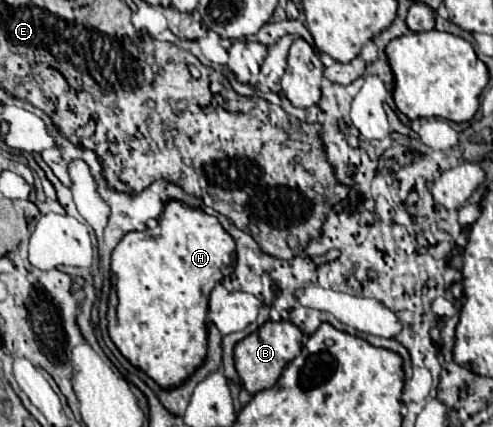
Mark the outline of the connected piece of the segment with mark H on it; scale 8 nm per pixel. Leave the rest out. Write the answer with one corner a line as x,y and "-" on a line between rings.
166,201
164,203
164,213
158,219
158,225
154,229
144,229
144,231
130,231
128,235
122,237
122,241
116,245
116,249
112,251
112,271
116,273
116,293
118,293
118,307
116,307
116,317
114,323
108,325
108,333
112,337
112,341
116,343
116,347
120,349
120,353
136,367
140,367
142,371
146,371
160,387
170,389
172,385
180,385
188,379
188,375
204,363
204,353
206,353
206,311
208,311
208,297
210,291
214,289
216,283
220,283
226,275
230,275
234,271
234,261
236,261
236,241
234,237
220,225
220,221
208,213
204,213
200,207
190,207
182,201

